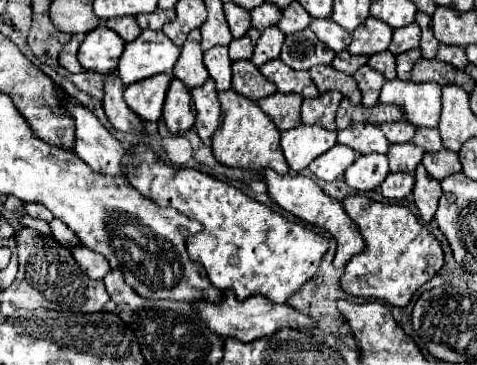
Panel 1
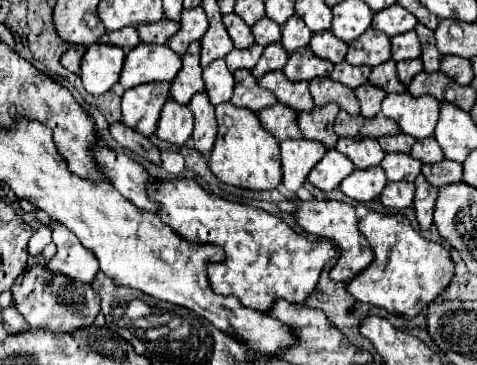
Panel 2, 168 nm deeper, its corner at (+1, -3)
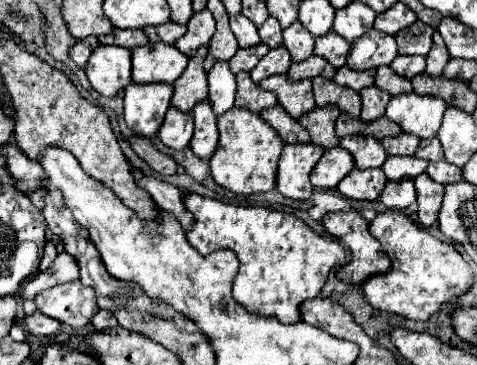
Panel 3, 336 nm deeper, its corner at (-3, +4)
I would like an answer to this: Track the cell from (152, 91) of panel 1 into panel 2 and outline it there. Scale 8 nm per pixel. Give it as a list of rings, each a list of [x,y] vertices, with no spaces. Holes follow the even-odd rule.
[[[154,81],[128,89],[122,95],[122,121],[150,137],[156,131],[162,105],[170,97],[170,83]]]

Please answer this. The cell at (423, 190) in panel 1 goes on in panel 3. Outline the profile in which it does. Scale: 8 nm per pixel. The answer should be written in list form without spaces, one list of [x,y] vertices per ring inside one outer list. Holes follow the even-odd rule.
[[[420,174],[414,180],[416,202],[418,202],[418,220],[422,226],[432,226],[438,218],[438,210],[444,196],[444,186],[434,182],[428,174]]]

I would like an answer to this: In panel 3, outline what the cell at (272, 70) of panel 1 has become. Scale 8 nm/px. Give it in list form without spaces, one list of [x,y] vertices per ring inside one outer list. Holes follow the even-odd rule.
[[[276,74],[260,82],[262,90],[270,90],[276,94],[278,104],[292,116],[300,118],[302,114],[314,110],[314,96],[312,96],[312,82],[292,82],[286,74]]]

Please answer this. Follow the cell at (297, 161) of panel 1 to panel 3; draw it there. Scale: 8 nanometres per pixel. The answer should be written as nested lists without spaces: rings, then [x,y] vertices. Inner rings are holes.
[[[286,144],[278,164],[278,192],[292,200],[308,200],[314,190],[308,176],[322,154],[324,148],[316,144]]]

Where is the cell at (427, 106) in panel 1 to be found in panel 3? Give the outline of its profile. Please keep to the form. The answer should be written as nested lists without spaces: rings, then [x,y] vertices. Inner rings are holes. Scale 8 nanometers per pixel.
[[[414,92],[394,96],[386,108],[386,116],[400,124],[402,132],[414,134],[418,138],[434,138],[442,116],[446,110],[446,102],[438,96],[418,96]]]

